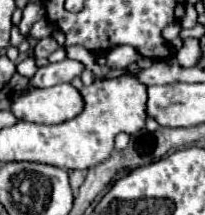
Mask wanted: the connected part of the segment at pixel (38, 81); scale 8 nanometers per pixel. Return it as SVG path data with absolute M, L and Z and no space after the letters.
M65 58L63 62L57 64L47 64L43 68L39 68L35 72L35 76L29 78L27 88L49 88L55 84L63 84L63 82L71 82L75 76L79 76L83 72L83 64L77 60L69 60Z

